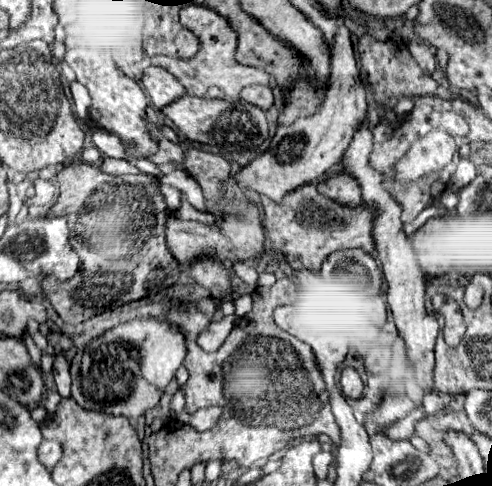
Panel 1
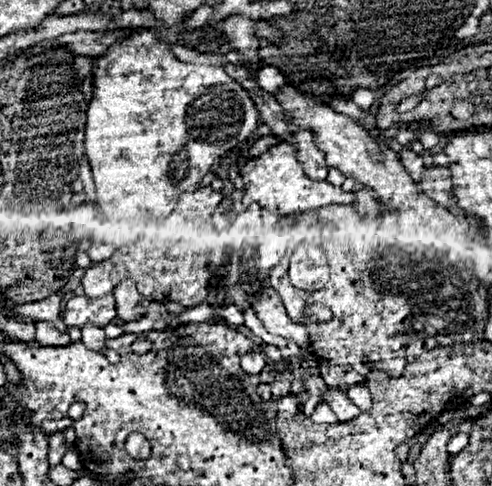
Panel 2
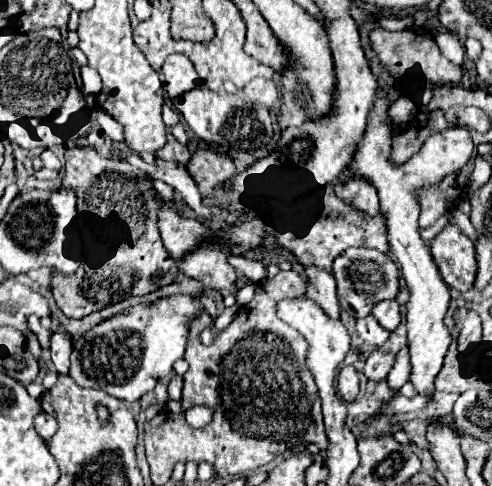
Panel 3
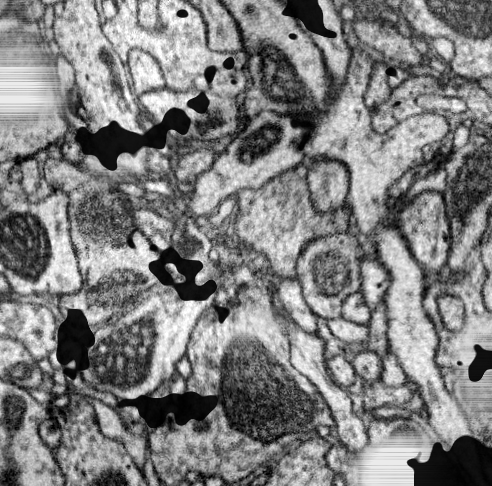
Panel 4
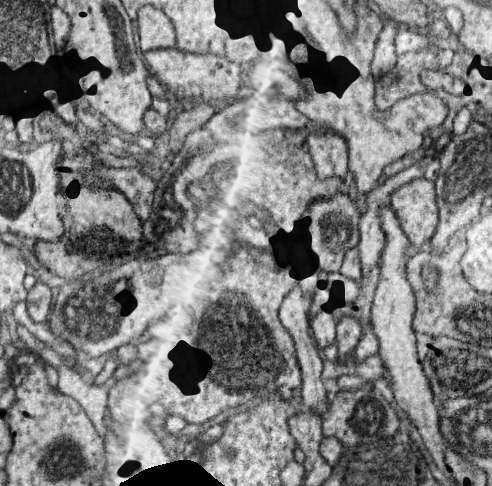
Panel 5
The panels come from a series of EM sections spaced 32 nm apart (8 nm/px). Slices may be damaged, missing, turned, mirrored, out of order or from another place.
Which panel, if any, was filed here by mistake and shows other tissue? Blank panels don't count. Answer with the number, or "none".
2

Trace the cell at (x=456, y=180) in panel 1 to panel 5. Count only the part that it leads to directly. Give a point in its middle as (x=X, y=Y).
(x=461, y=124)

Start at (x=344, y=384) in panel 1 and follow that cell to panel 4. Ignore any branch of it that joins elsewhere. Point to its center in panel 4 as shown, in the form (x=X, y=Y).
(x=343, y=372)

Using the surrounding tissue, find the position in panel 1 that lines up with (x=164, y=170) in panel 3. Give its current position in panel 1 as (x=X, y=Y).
(x=165, y=174)

